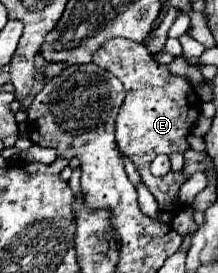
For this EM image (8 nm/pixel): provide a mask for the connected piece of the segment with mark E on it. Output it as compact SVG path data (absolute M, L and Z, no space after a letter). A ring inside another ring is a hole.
M127 39L107 41L107 45L103 45L99 53L95 53L93 63L113 73L125 87L125 101L115 121L115 139L119 149L131 157L141 175L141 181L155 195L159 207L163 211L177 211L177 191L183 185L185 175L169 173L163 177L155 177L151 175L149 165L159 153L185 153L185 149L189 147L187 135L191 133L201 113L201 101L199 105L179 105L179 101L185 99L193 91L193 87L187 83L187 79L169 73L165 65L157 63L141 43Z

